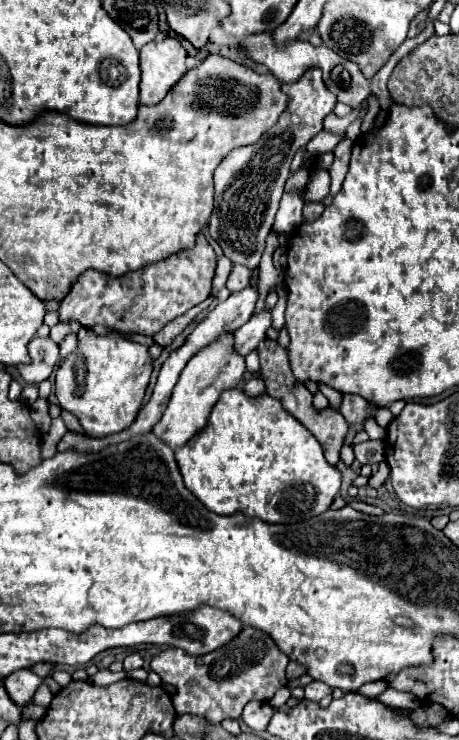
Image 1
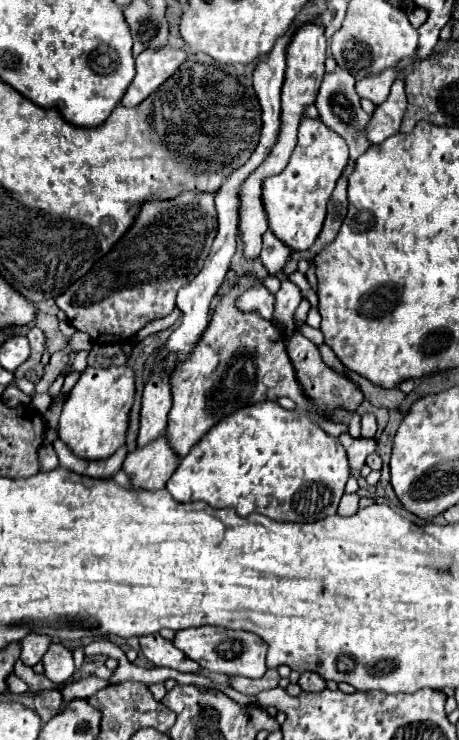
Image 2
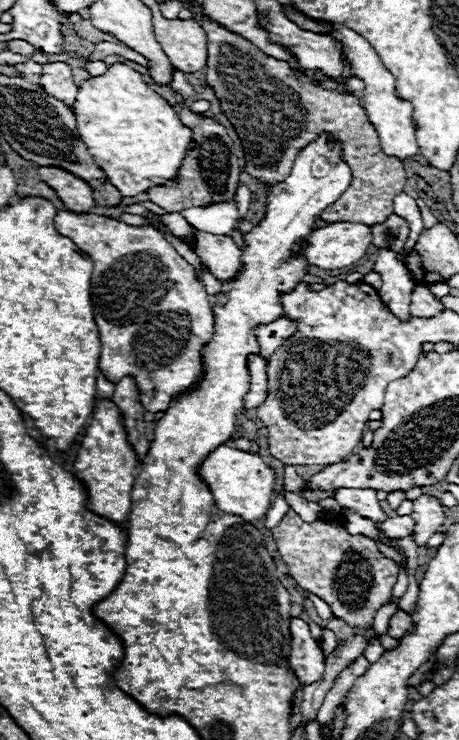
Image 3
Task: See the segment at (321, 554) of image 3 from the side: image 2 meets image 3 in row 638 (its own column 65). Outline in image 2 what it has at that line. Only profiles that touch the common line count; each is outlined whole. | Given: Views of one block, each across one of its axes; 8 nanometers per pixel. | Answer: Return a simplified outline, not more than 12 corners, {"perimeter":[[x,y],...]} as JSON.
{"perimeter":[[66,350],[52,354],[40,380],[40,414],[50,406],[48,388],[66,368]]}

